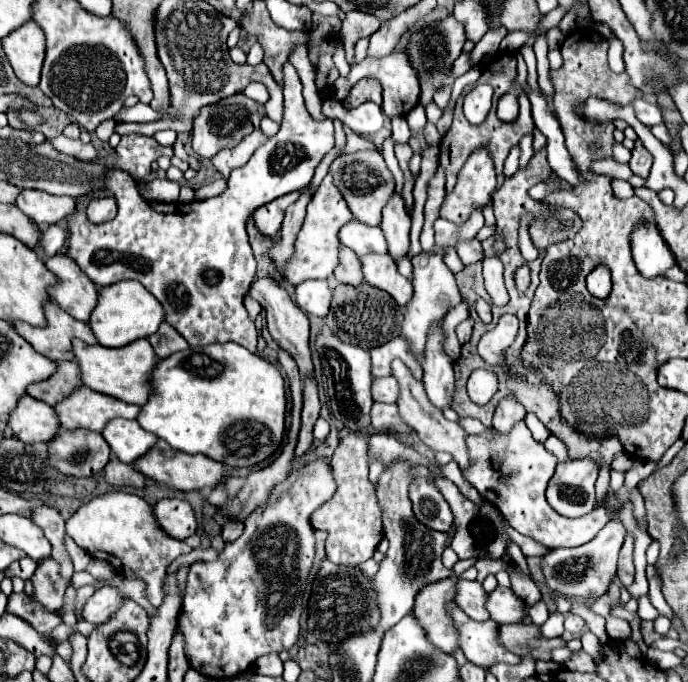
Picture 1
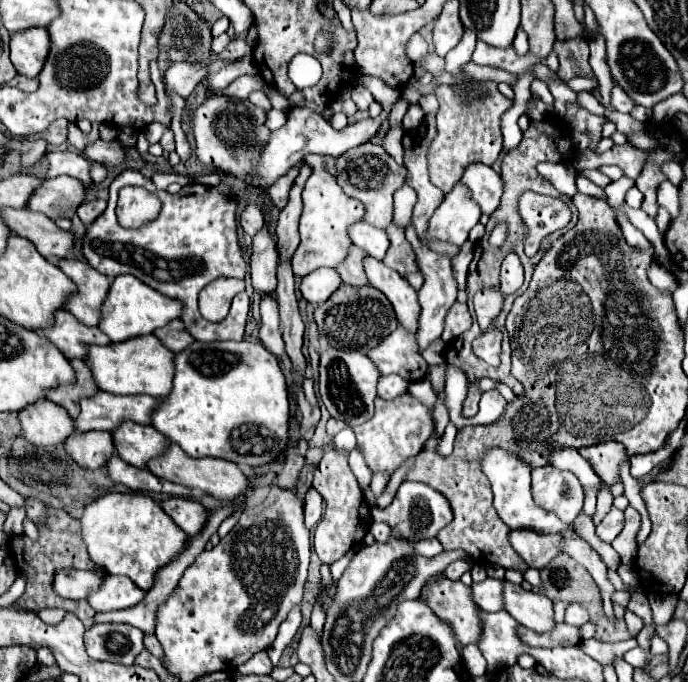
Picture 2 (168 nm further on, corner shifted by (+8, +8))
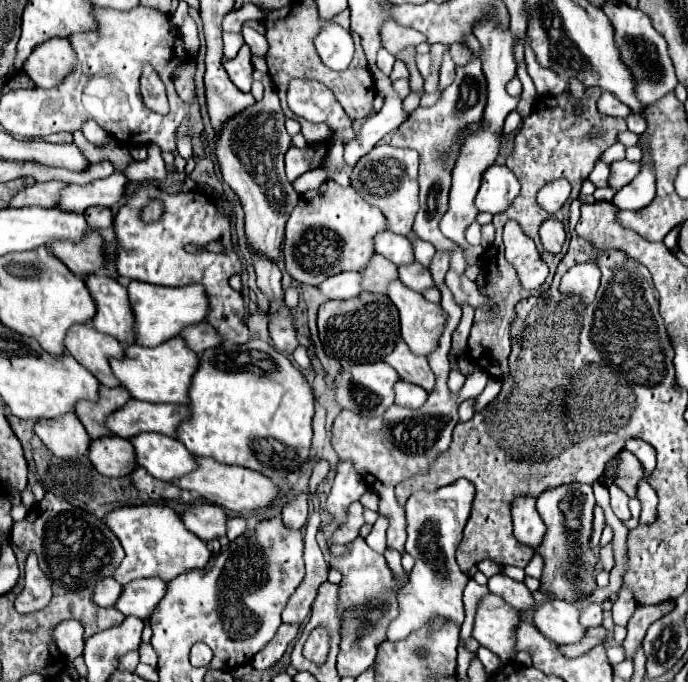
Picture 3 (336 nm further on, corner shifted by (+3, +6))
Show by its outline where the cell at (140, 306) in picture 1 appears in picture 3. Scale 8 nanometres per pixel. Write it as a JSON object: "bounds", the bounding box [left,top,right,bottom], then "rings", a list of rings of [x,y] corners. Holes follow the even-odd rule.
{"bounds":[128,280,206,346],"rings":[[[132,280],[128,284],[128,298],[134,312],[134,326],[132,336],[134,342],[140,346],[158,346],[160,342],[174,338],[180,330],[188,324],[196,324],[206,316],[206,294],[202,286],[180,286],[180,288],[166,288],[154,286],[146,282]]]}

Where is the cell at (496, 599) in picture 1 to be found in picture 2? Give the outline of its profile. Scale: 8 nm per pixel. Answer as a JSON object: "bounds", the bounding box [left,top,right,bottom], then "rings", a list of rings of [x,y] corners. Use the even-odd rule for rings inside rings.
{"bounds":[505,582,555,632],"rings":[[[505,582],[505,610],[525,628],[533,632],[551,632],[555,628],[553,602],[545,594],[527,592],[519,584]]]}

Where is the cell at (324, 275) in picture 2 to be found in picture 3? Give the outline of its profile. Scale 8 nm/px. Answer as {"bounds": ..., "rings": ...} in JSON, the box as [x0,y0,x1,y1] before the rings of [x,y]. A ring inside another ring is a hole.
{"bounds":[318,272,362,298],"rings":[[[340,272],[334,276],[328,276],[322,284],[318,284],[318,290],[328,298],[352,298],[362,292],[360,288],[360,272]]]}

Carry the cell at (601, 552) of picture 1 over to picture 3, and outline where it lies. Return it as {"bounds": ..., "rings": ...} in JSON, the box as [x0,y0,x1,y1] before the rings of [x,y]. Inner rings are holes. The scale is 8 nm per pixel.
{"bounds":[610,484,630,522],"rings":[[[610,484],[610,504],[614,514],[626,522],[630,520],[630,508],[628,508],[628,496],[624,496],[624,492],[620,492],[620,488],[616,488],[616,484]]]}

